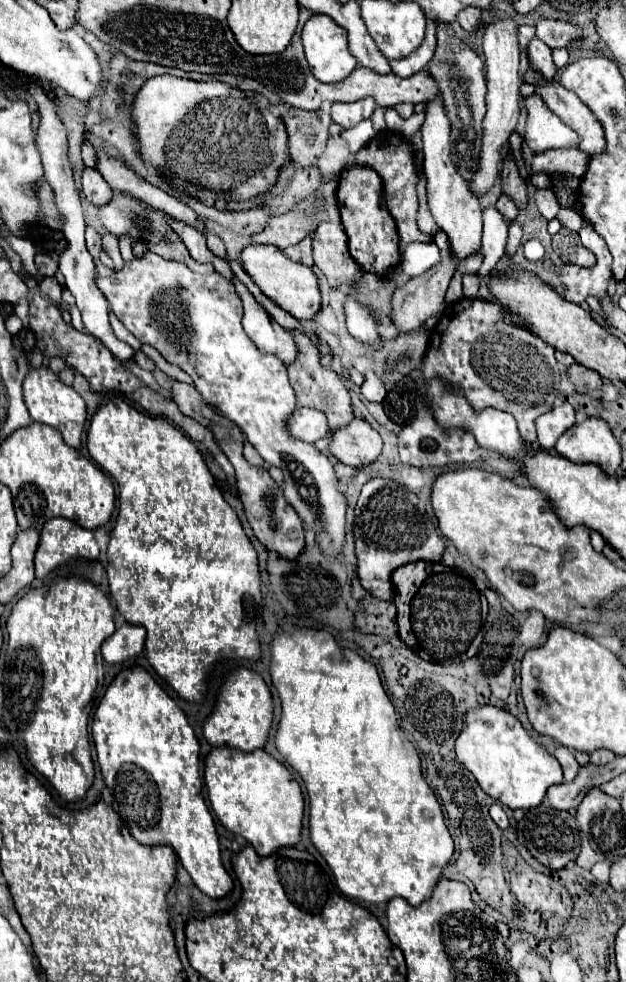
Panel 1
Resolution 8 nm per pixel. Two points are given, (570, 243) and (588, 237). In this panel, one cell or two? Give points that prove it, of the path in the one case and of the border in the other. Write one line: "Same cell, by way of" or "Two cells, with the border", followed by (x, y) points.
Two cells, with the border (560, 263), (576, 264), (582, 267), (593, 267), (595, 265), (596, 257), (592, 251), (589, 251), (582, 244), (579, 233)

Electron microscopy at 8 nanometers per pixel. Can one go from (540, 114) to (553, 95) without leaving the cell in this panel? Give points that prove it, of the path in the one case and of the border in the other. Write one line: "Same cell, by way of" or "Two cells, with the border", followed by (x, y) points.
Two cells, with the border (536, 92), (541, 95), (543, 102), (558, 115), (563, 124), (566, 124), (578, 133), (579, 140), (581, 140), (579, 144)

